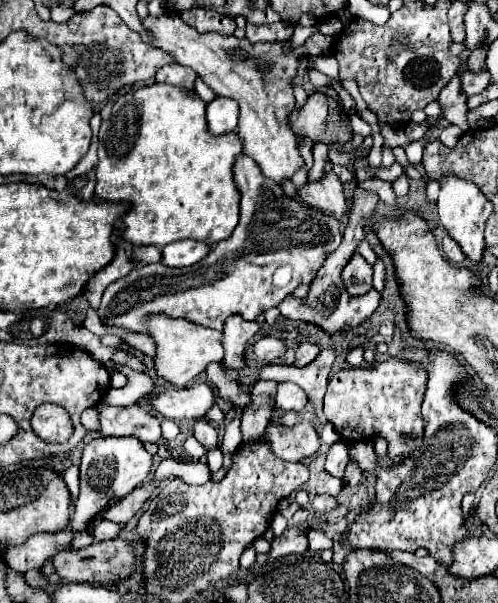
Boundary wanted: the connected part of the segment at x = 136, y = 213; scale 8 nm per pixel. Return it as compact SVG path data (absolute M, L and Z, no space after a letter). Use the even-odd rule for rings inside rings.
M152 84L132 94L124 94L112 106L112 118L100 126L96 190L94 198L102 202L128 202L130 210L124 214L122 240L132 246L166 246L176 240L198 240L210 248L226 240L238 224L238 190L232 182L230 168L236 154L242 152L242 142L236 134L210 138L206 134L204 110L206 102L196 92L178 90L174 86Z

